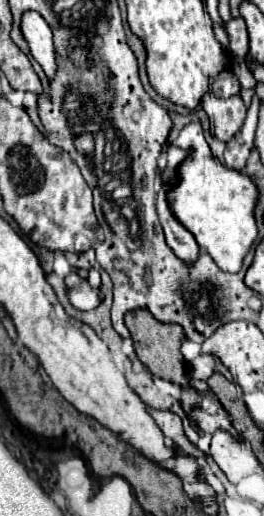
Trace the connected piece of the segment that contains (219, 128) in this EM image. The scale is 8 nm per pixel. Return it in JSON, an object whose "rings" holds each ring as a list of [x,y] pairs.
{"rings":[[[205,94],[201,106],[209,116],[213,136],[221,142],[229,142],[245,122],[247,108],[243,106],[243,100],[239,94],[227,100],[215,98],[213,94]]]}

